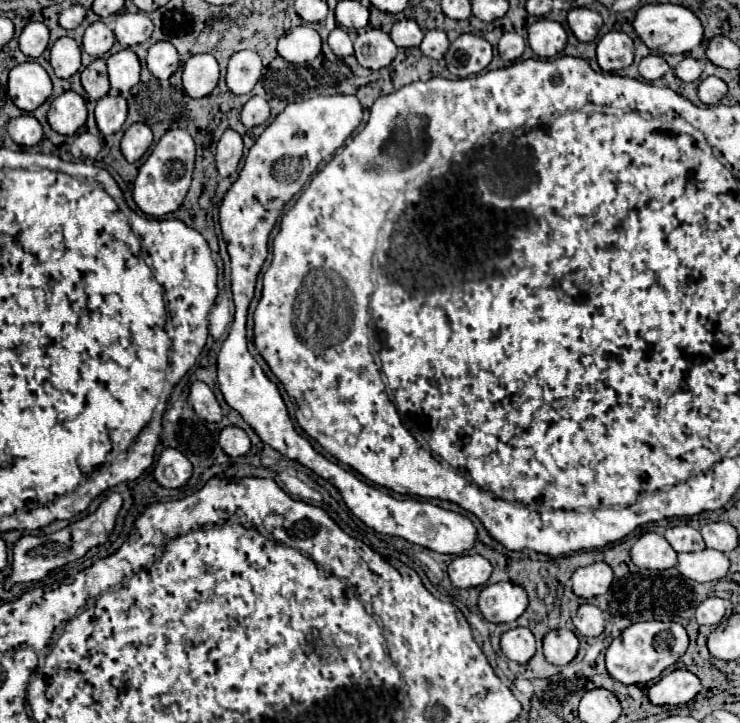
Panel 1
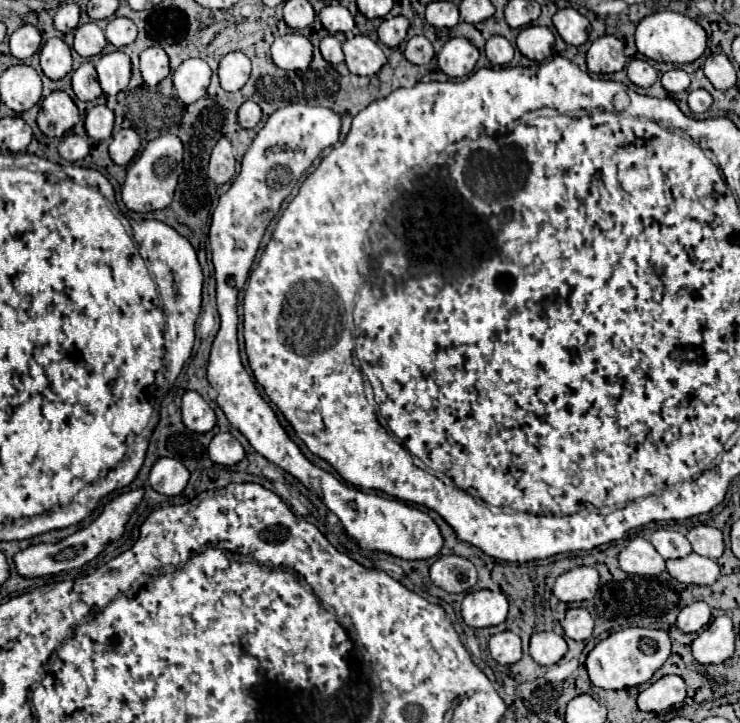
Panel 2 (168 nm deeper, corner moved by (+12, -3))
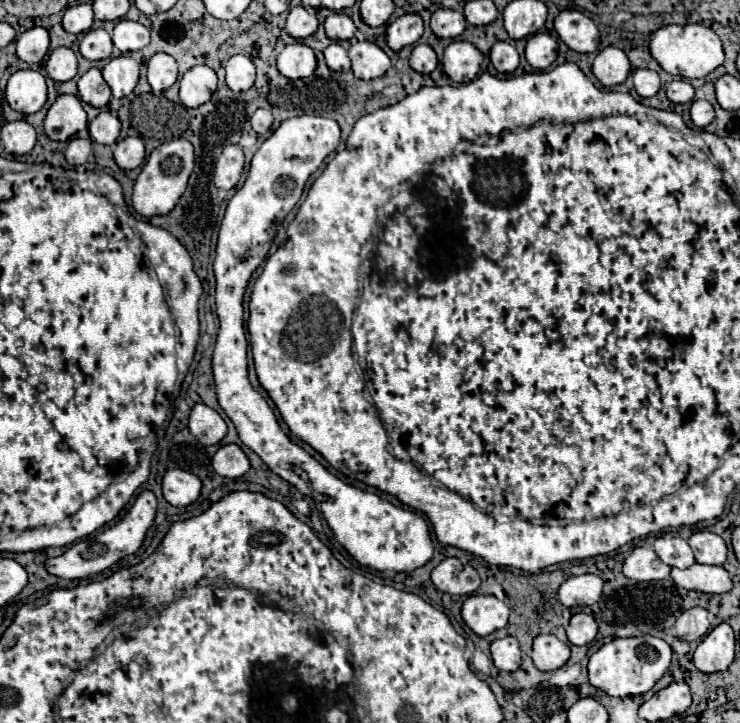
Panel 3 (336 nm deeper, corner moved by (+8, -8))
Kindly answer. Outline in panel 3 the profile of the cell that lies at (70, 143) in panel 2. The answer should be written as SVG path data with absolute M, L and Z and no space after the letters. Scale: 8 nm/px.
M72 138L66 146L66 160L72 166L78 164L86 164L88 160L92 160L92 142L88 138Z

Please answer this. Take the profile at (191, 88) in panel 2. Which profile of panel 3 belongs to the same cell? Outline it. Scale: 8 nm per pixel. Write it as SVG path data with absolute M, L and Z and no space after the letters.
M208 66L190 68L180 80L180 100L186 108L198 108L208 102L218 84L216 72Z

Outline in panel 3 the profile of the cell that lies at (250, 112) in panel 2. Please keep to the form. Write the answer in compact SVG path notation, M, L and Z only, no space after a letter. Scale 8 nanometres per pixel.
M260 108L260 110L256 110L256 112L252 114L250 122L252 122L252 128L254 128L258 134L266 134L266 132L270 130L270 126L272 126L272 112Z

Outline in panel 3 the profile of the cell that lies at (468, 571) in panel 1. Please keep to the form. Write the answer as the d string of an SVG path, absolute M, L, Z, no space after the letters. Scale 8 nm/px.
M444 558L432 570L432 582L440 592L474 594L480 586L480 576L470 564L462 564L458 558Z

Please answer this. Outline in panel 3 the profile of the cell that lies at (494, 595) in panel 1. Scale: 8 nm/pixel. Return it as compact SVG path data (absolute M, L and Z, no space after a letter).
M468 596L462 604L462 620L478 636L488 636L508 624L508 606L496 596Z

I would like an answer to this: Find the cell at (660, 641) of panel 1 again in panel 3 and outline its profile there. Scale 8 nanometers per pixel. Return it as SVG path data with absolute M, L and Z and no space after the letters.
M638 636L638 638L614 638L604 644L590 656L588 676L590 684L598 690L604 690L608 696L636 696L648 692L668 670L672 658L672 648L656 636Z

